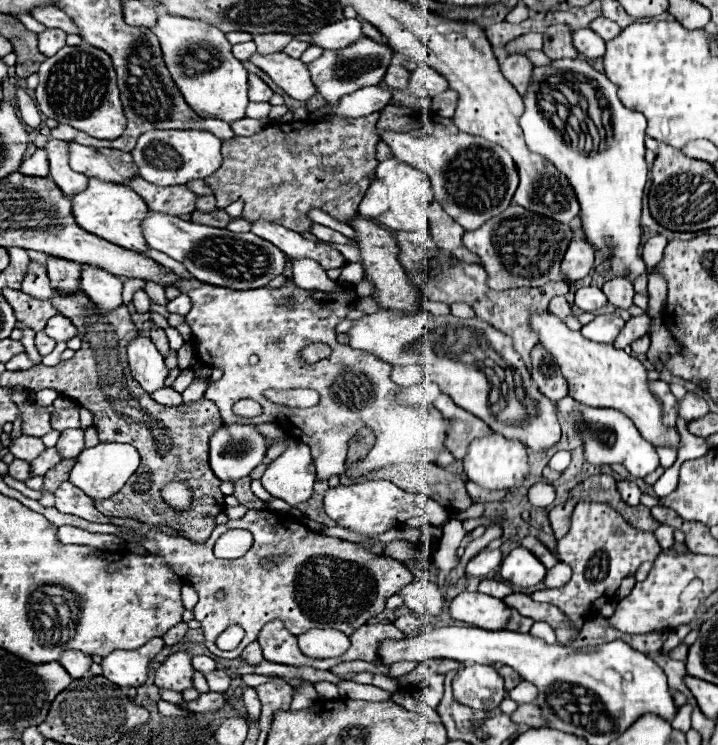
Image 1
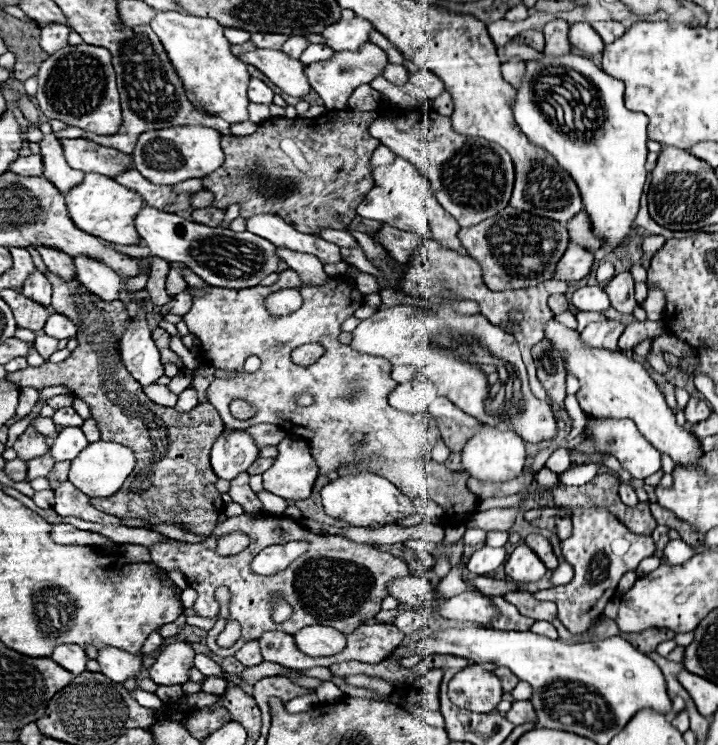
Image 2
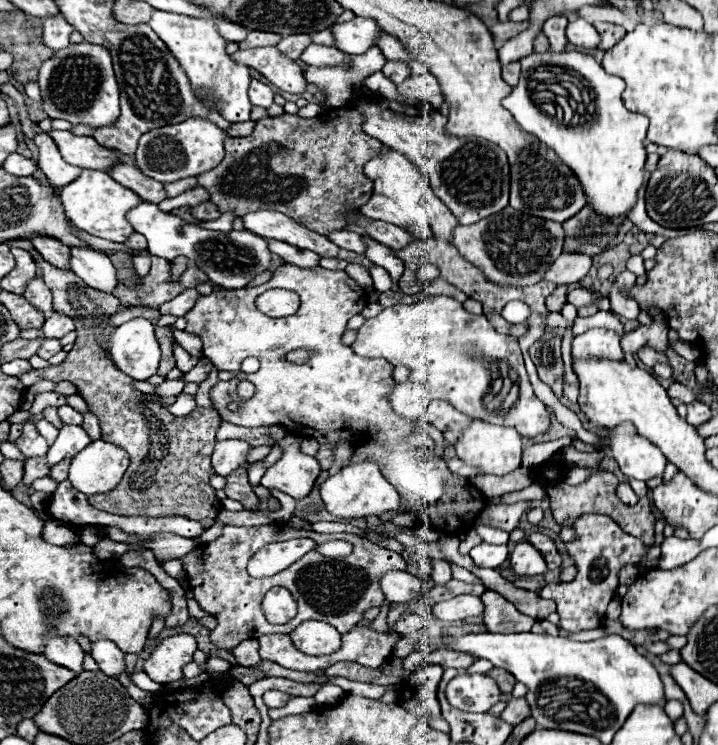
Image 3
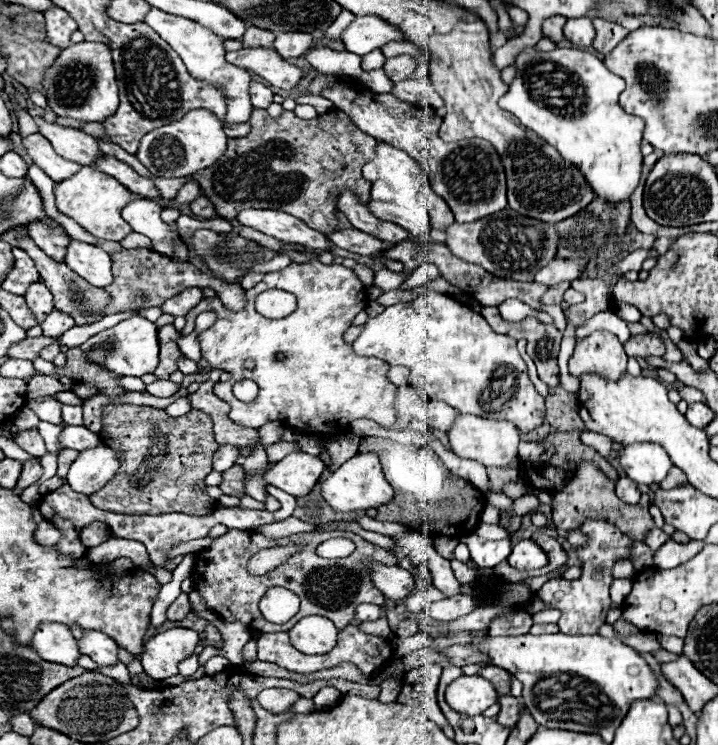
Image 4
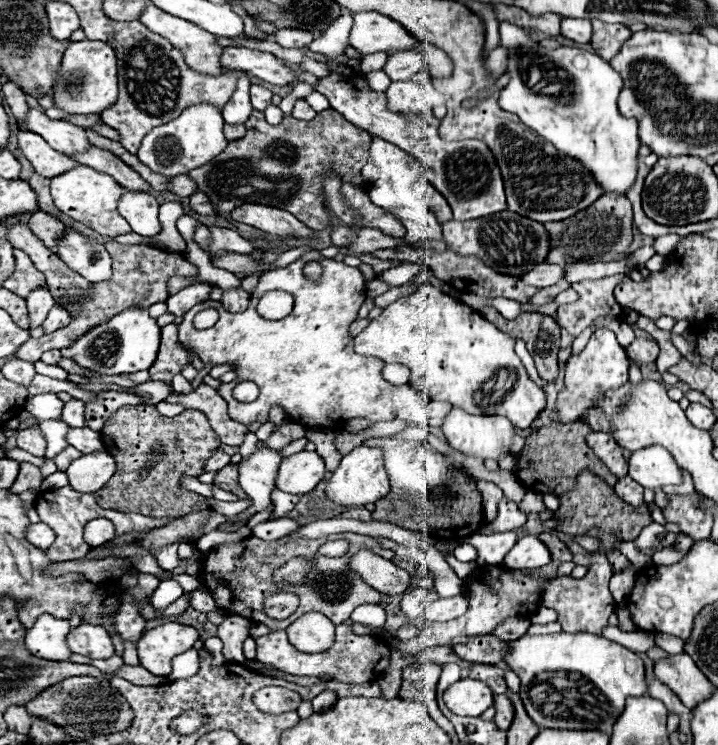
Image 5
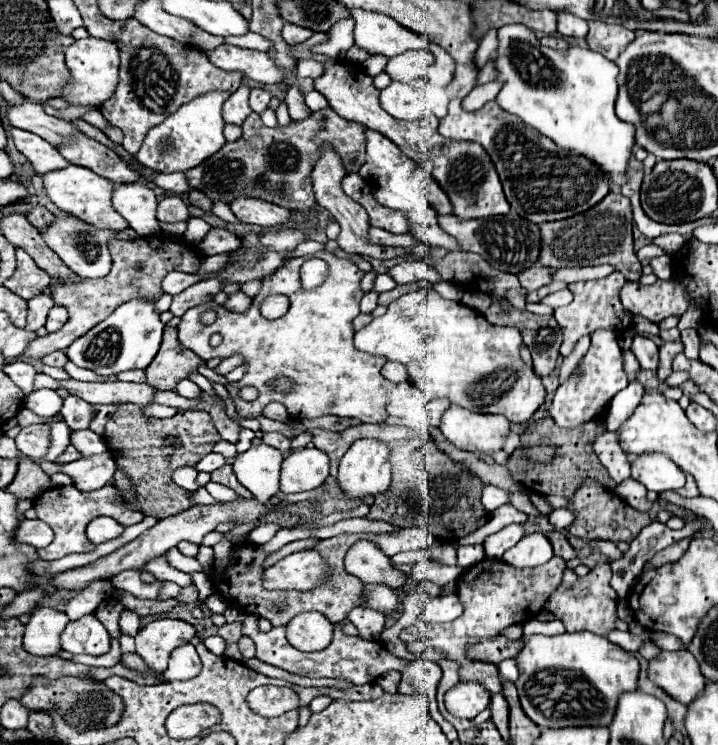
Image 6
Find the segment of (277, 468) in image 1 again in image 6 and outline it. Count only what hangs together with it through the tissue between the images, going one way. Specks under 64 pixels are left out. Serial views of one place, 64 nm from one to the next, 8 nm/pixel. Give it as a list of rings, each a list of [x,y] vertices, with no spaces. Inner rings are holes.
[[[302,448],[288,454],[282,462],[280,492],[296,494],[322,486],[330,476],[330,458],[324,450]]]

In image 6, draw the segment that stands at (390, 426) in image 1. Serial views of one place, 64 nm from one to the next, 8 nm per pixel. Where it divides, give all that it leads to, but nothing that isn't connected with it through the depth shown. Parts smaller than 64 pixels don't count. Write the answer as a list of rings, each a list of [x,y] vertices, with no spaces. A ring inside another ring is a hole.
[[[322,250],[316,252],[312,258],[322,258],[330,264],[326,282],[316,290],[304,292],[300,286],[300,266],[310,260],[310,256],[306,254],[300,258],[292,258],[282,268],[278,268],[274,276],[262,280],[260,294],[242,314],[228,312],[216,302],[206,302],[186,310],[182,322],[178,324],[180,342],[196,352],[202,360],[228,358],[232,354],[242,354],[246,358],[246,376],[228,386],[240,418],[258,416],[262,414],[266,404],[280,402],[286,406],[290,416],[300,416],[304,412],[304,418],[300,420],[334,414],[342,418],[360,418],[362,422],[370,424],[384,422],[388,418],[388,396],[396,386],[380,374],[386,358],[358,352],[352,344],[352,320],[360,314],[360,300],[364,296],[364,292],[360,290],[360,280],[364,272],[348,258],[338,258],[332,252]],[[270,294],[284,294],[290,300],[290,310],[278,320],[266,320],[260,316],[260,302]],[[208,310],[216,312],[216,320],[206,326],[200,322],[200,316]],[[214,332],[220,332],[224,336],[220,346],[210,346],[210,336]],[[276,376],[288,376],[296,380],[298,386],[294,386],[294,390],[288,394],[276,392],[268,386],[268,382]],[[244,386],[254,386],[258,390],[258,398],[254,402],[244,402],[240,398],[240,390]]]

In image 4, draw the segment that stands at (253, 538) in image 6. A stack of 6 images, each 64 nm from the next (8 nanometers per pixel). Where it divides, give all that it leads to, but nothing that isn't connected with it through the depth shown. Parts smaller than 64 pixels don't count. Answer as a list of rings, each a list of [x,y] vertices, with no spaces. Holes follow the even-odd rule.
[[[294,516],[282,520],[282,522],[274,522],[274,524],[264,524],[264,526],[258,526],[256,532],[264,534],[266,538],[286,538],[286,536],[292,536],[292,534],[300,534],[300,532],[310,532],[310,528],[314,528],[312,524],[306,524]]]

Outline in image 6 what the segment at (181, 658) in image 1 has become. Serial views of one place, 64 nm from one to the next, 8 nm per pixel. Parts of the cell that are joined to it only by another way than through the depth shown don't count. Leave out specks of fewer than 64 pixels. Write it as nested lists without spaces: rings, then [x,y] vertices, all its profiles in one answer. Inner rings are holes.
[[[160,618],[152,620],[140,632],[136,638],[136,652],[154,668],[156,672],[162,672],[166,668],[170,652],[178,648],[178,644],[190,642],[190,638],[196,634],[194,626],[182,620],[174,618]]]

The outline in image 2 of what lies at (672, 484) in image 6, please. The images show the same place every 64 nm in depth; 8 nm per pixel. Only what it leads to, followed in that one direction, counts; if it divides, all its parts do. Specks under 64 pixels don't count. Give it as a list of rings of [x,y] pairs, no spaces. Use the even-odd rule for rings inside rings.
[[[590,418],[586,426],[586,434],[592,438],[594,452],[600,460],[616,458],[634,480],[644,480],[662,468],[662,454],[646,438],[642,438],[642,434],[636,430],[636,424],[632,420],[594,420]]]

